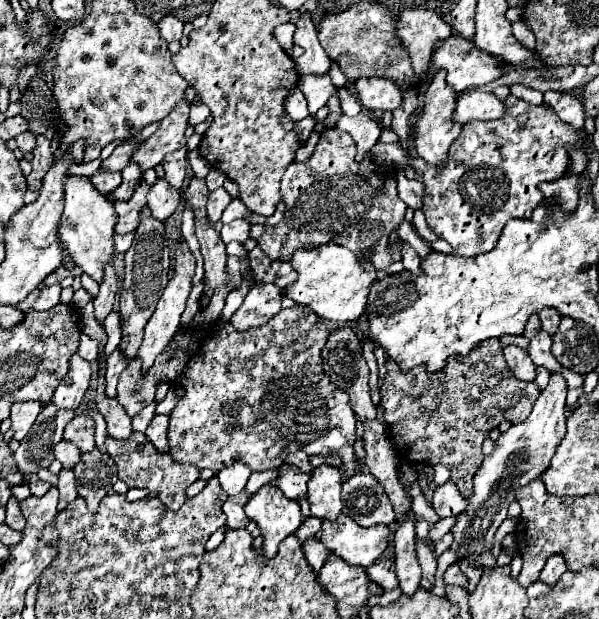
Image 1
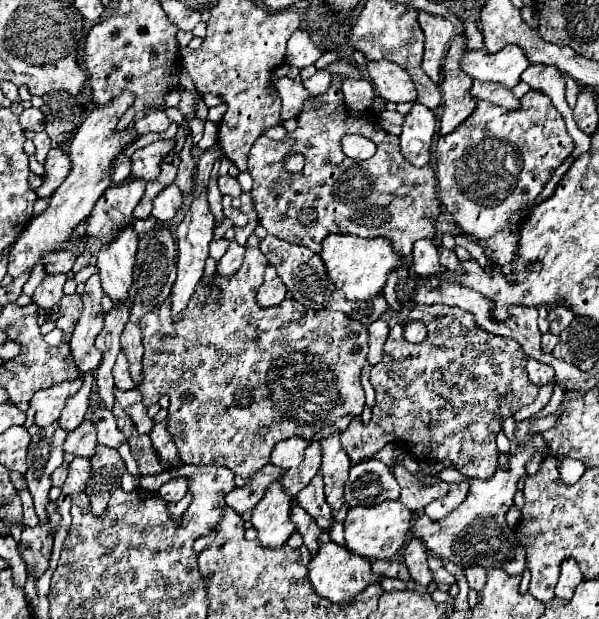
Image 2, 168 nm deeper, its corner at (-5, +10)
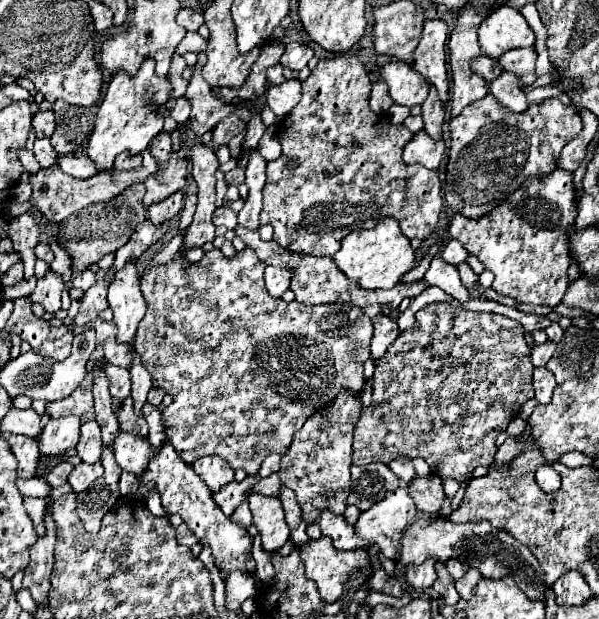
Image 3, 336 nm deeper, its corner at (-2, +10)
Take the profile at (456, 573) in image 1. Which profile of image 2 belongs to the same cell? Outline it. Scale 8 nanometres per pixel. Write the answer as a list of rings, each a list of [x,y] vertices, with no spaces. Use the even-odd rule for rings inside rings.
[[[468,566],[468,568],[464,568],[464,576],[466,576],[470,588],[474,588],[476,592],[482,590],[482,586],[486,582],[486,570],[482,570],[480,566]]]

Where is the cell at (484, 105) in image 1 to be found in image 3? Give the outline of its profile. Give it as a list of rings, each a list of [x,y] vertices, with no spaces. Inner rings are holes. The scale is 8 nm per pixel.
[[[503,72],[495,82],[489,84],[489,92],[509,110],[513,112],[523,112],[527,110],[529,102],[525,98],[525,92],[519,86],[519,80],[511,72]]]

